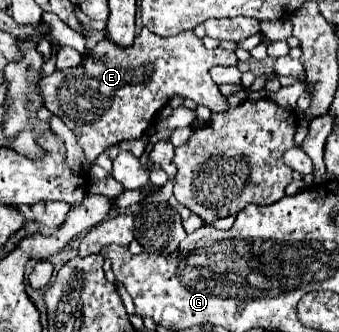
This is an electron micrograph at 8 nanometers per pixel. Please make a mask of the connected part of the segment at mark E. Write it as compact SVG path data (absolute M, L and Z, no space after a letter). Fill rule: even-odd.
M142 28L142 32L134 38L134 44L128 48L120 48L110 38L104 38L102 42L96 44L96 48L92 50L92 56L84 58L80 66L56 70L54 74L42 78L38 84L38 94L42 96L44 106L52 114L60 116L62 122L76 134L76 140L86 154L86 160L92 162L108 146L116 146L124 140L140 138L142 134L146 134L146 130L156 122L158 112L168 104L168 100L172 96L190 98L198 104L204 104L214 114L226 112L230 108L230 104L228 104L226 96L220 94L220 90L214 84L214 80L210 78L208 70L216 64L236 66L236 62L238 62L238 58L234 52L224 50L224 48L208 50L194 32L182 32L182 34L176 34L170 38L160 38L160 36L152 34L148 28Z

